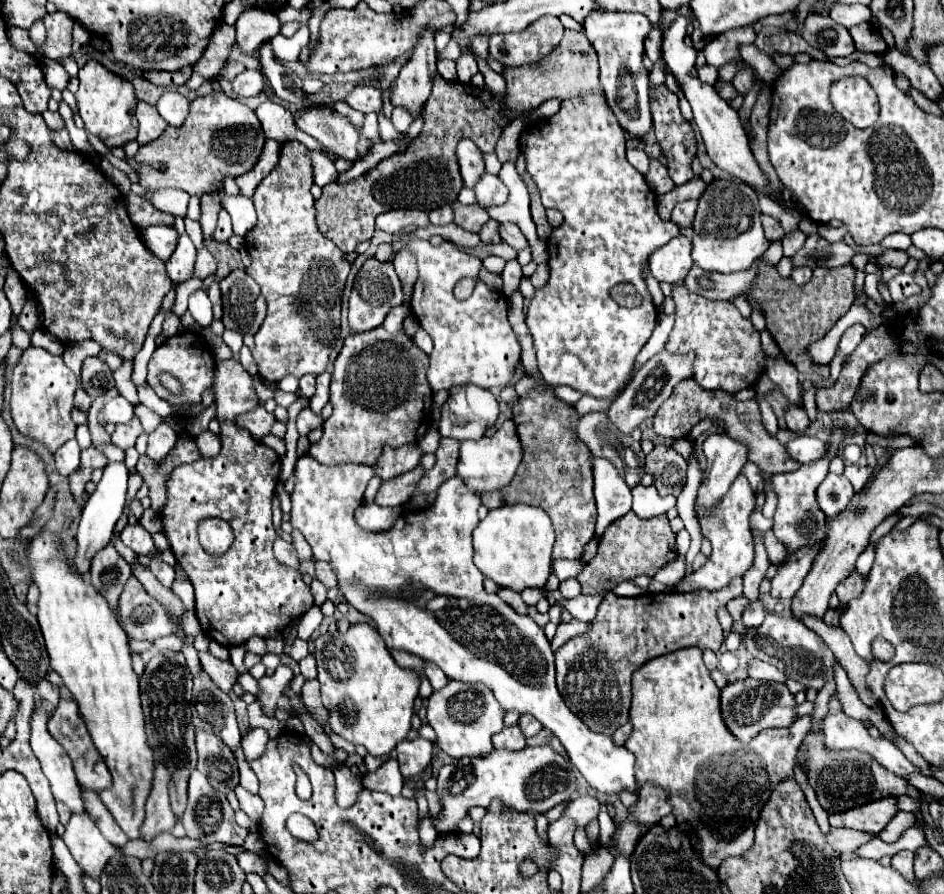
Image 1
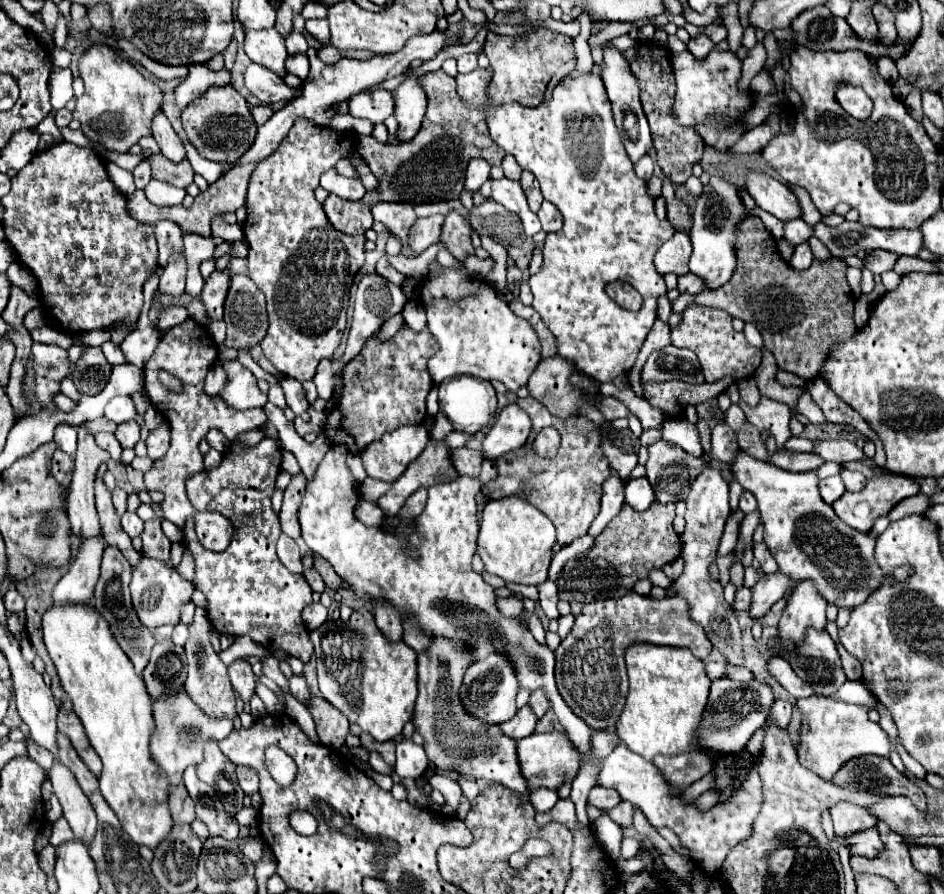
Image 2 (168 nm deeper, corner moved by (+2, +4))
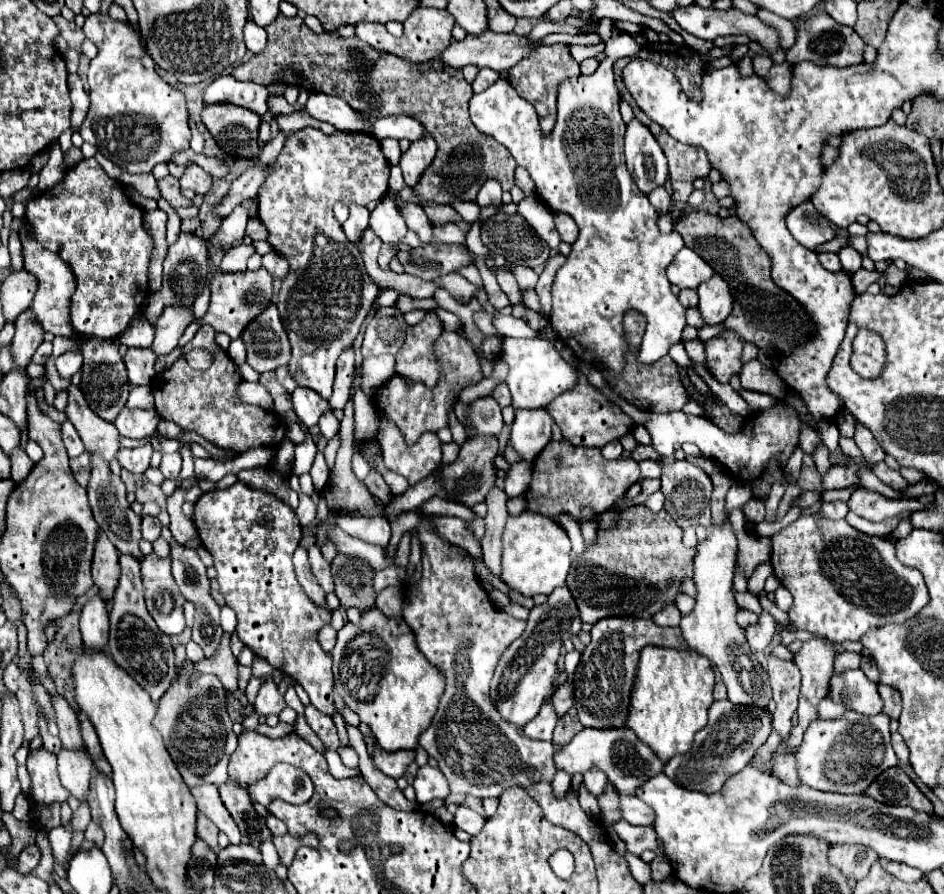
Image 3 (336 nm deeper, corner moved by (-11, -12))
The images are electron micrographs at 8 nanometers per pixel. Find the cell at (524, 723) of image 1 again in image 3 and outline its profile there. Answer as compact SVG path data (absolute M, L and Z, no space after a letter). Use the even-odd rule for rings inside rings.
M570 678L554 692L552 704L554 704L554 710L558 716L564 716L568 712L568 708L574 704L574 686L570 684Z

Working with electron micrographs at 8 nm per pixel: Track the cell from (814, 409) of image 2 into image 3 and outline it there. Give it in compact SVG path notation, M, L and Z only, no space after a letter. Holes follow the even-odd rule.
M842 436L842 438L840 438L840 446L842 446L842 450L844 450L850 458L854 458L854 460L856 460L856 458L862 458L862 452L860 452L860 448L856 446L856 442L854 442L852 438L844 438L844 436Z

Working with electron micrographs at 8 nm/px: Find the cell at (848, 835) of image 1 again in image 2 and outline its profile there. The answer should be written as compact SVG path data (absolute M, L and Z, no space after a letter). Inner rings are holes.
M869 828L865 832L859 834L859 842L857 844L849 844L849 852L851 854L859 854L865 858L875 858L883 848L883 842L879 838L877 828Z

